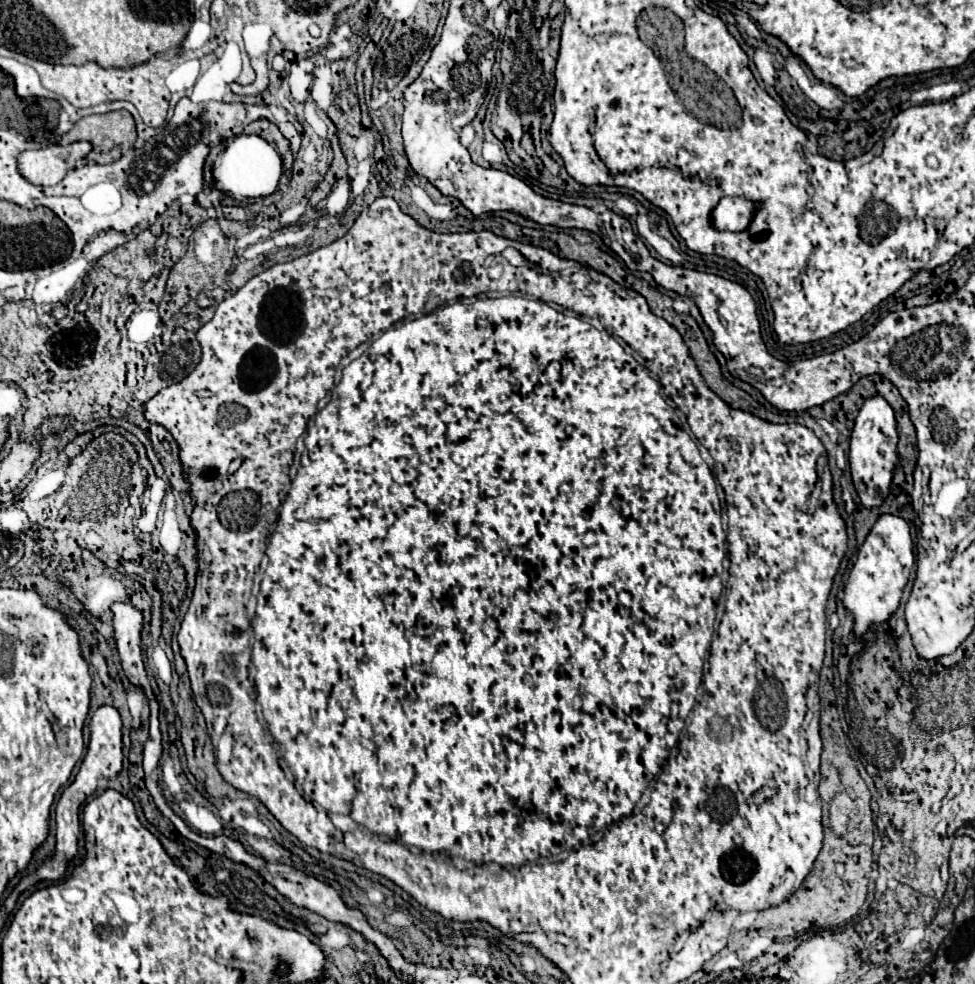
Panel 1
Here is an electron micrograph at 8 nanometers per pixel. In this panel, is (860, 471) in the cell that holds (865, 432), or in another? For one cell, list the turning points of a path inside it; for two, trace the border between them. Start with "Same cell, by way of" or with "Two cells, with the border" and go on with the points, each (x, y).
Same cell, by way of (858, 468)

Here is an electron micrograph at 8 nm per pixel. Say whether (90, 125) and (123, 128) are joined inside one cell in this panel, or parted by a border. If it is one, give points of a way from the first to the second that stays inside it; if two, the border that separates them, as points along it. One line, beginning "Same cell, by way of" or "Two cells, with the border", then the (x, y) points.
Same cell, by way of (107, 130)

